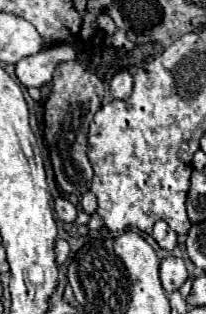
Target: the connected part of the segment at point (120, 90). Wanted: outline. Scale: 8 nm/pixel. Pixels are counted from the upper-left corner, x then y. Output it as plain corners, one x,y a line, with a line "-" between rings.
127,71
113,75
113,79
109,81
109,93
113,99
127,99
131,91
133,91
133,77

